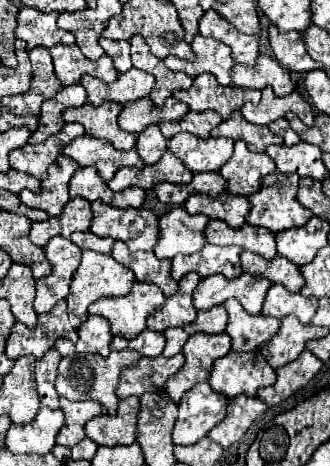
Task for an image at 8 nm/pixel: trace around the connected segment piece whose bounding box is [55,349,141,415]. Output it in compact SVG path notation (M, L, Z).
M111 351L109 357L101 357L97 353L73 353L61 359L59 363L59 375L55 381L55 389L59 395L71 399L71 401L85 401L93 399L99 401L105 409L105 413L115 415L117 413L117 395L115 395L115 385L119 381L121 369L137 363L141 355L137 351Z

